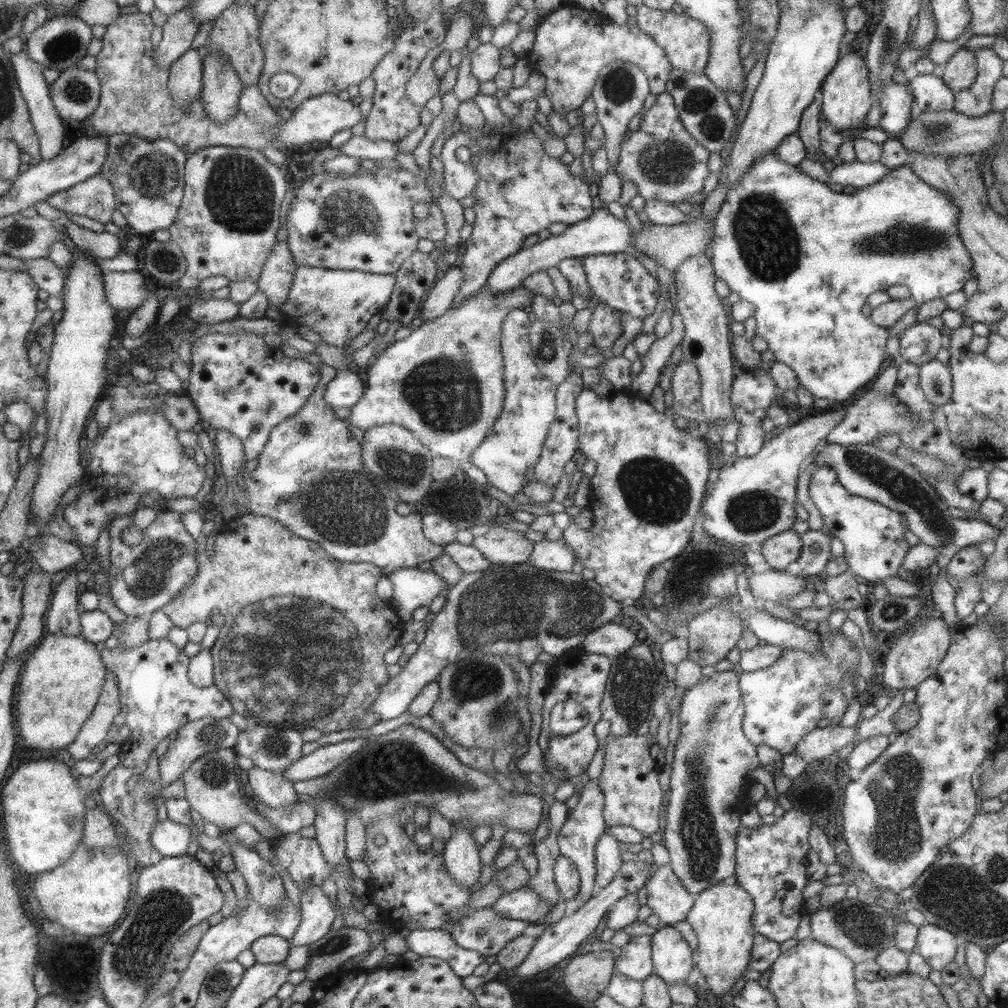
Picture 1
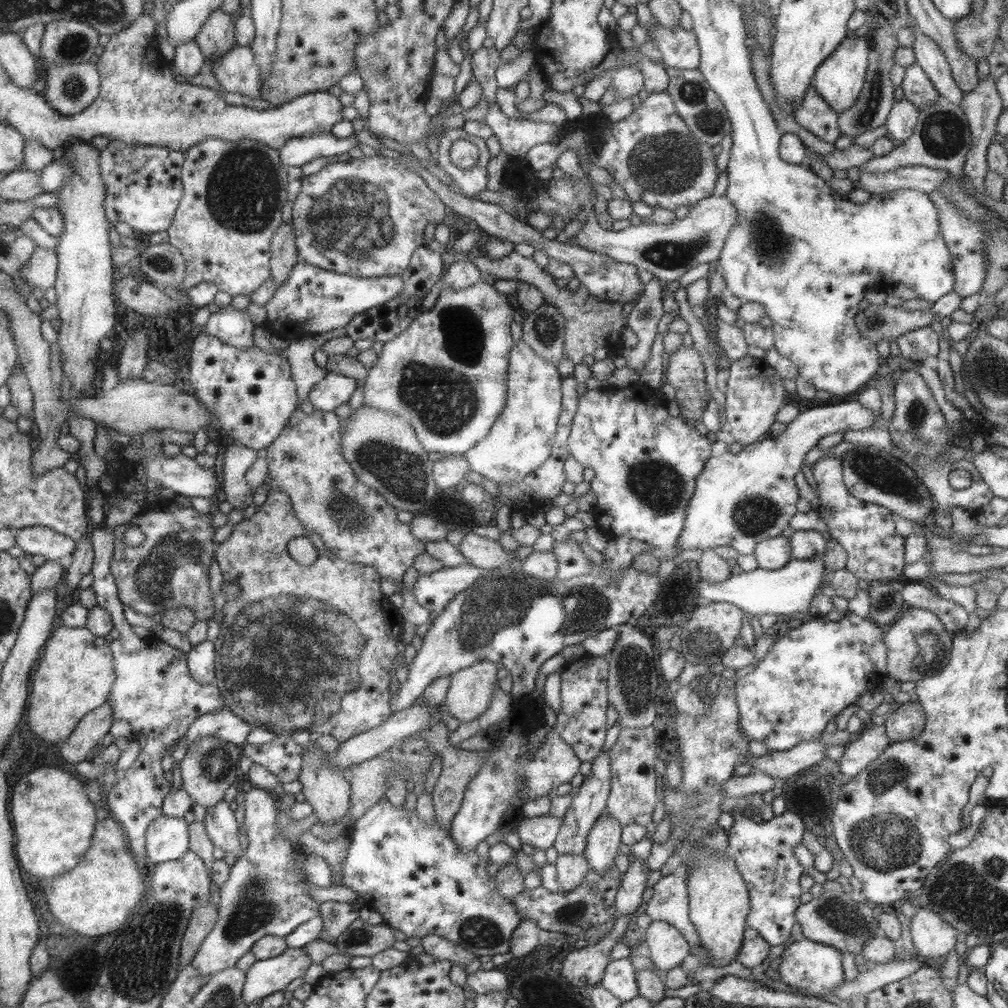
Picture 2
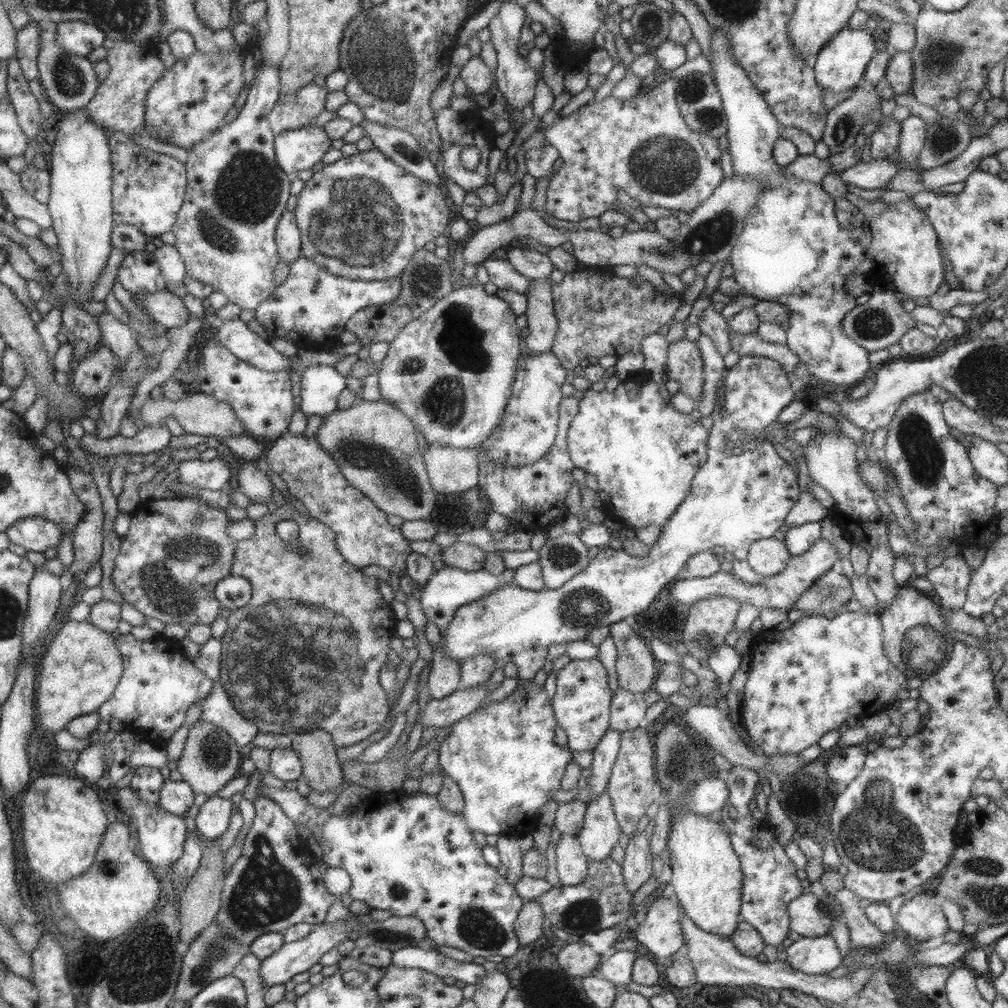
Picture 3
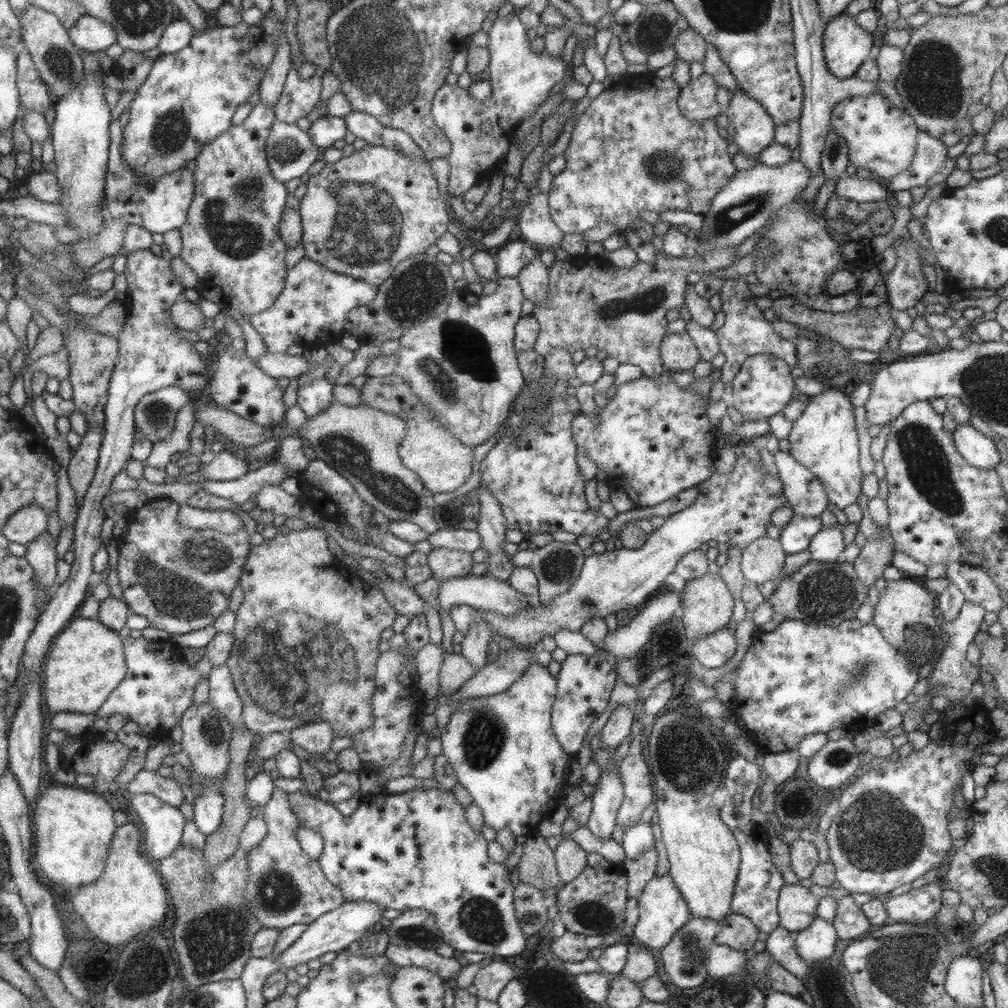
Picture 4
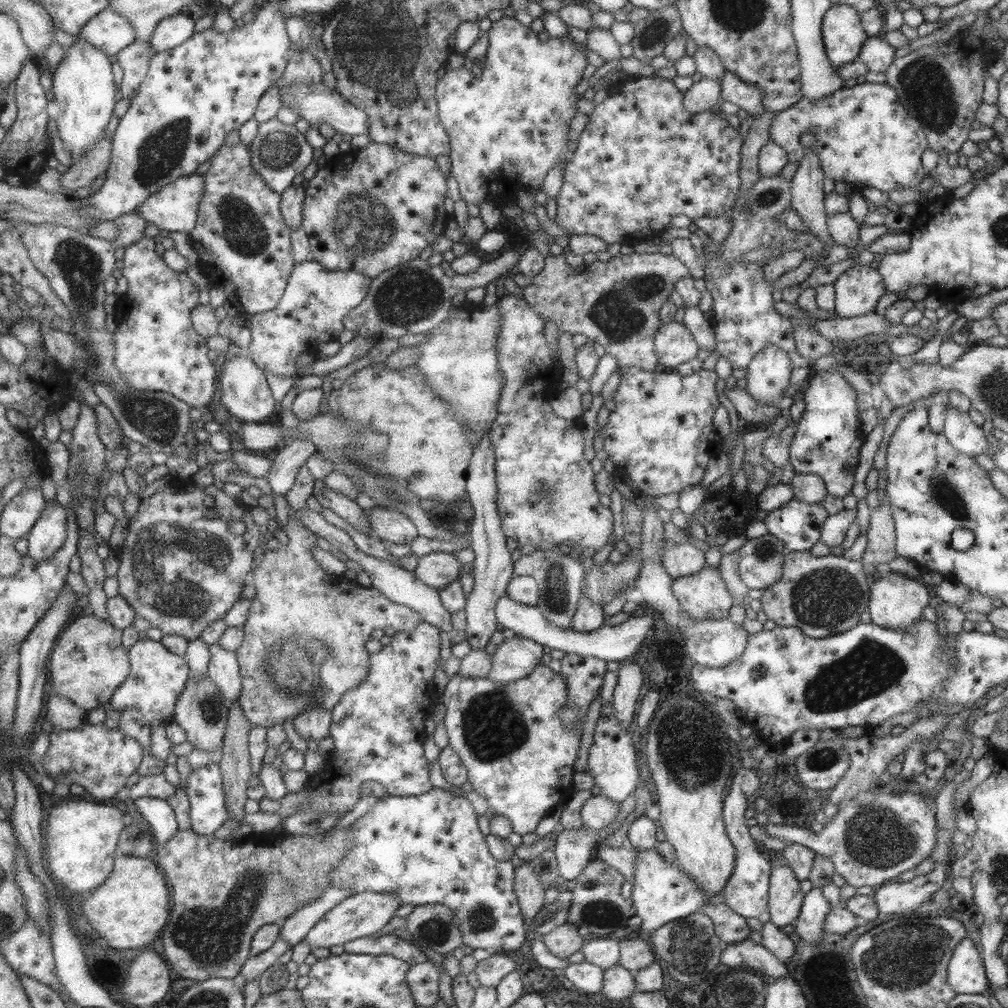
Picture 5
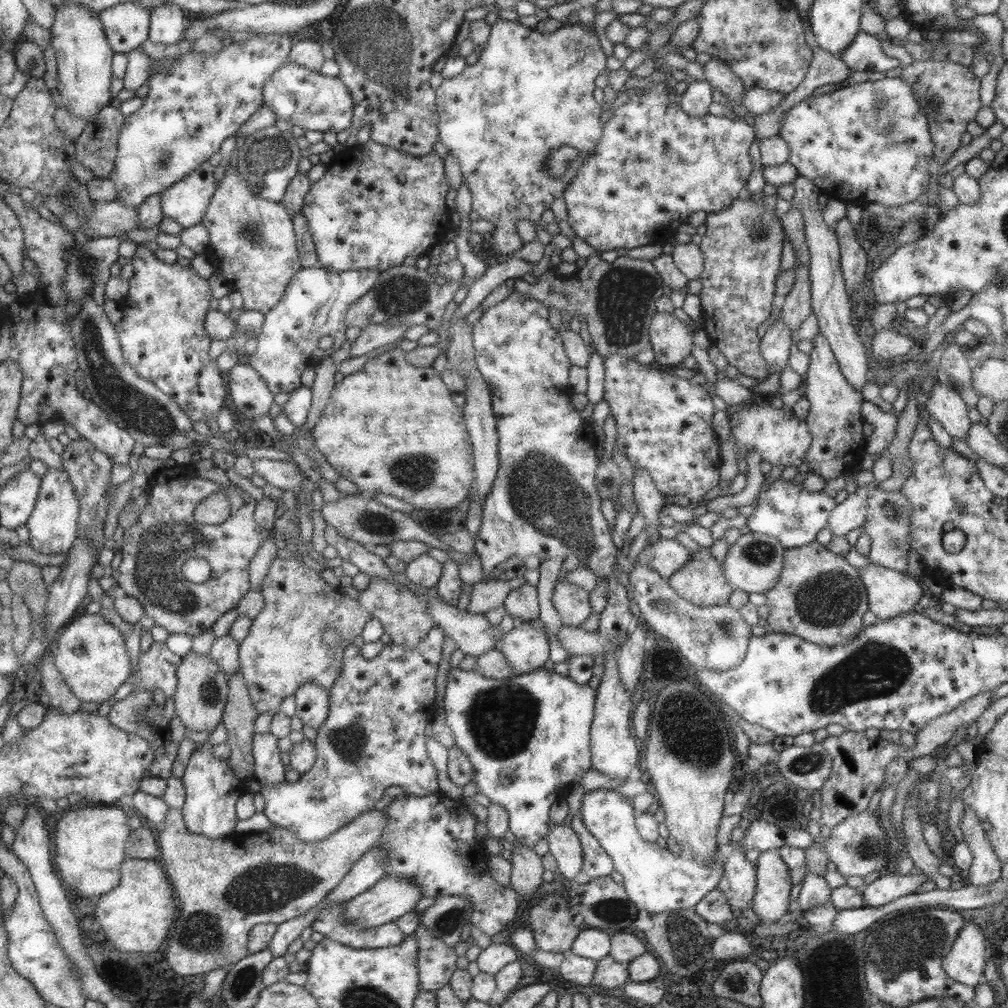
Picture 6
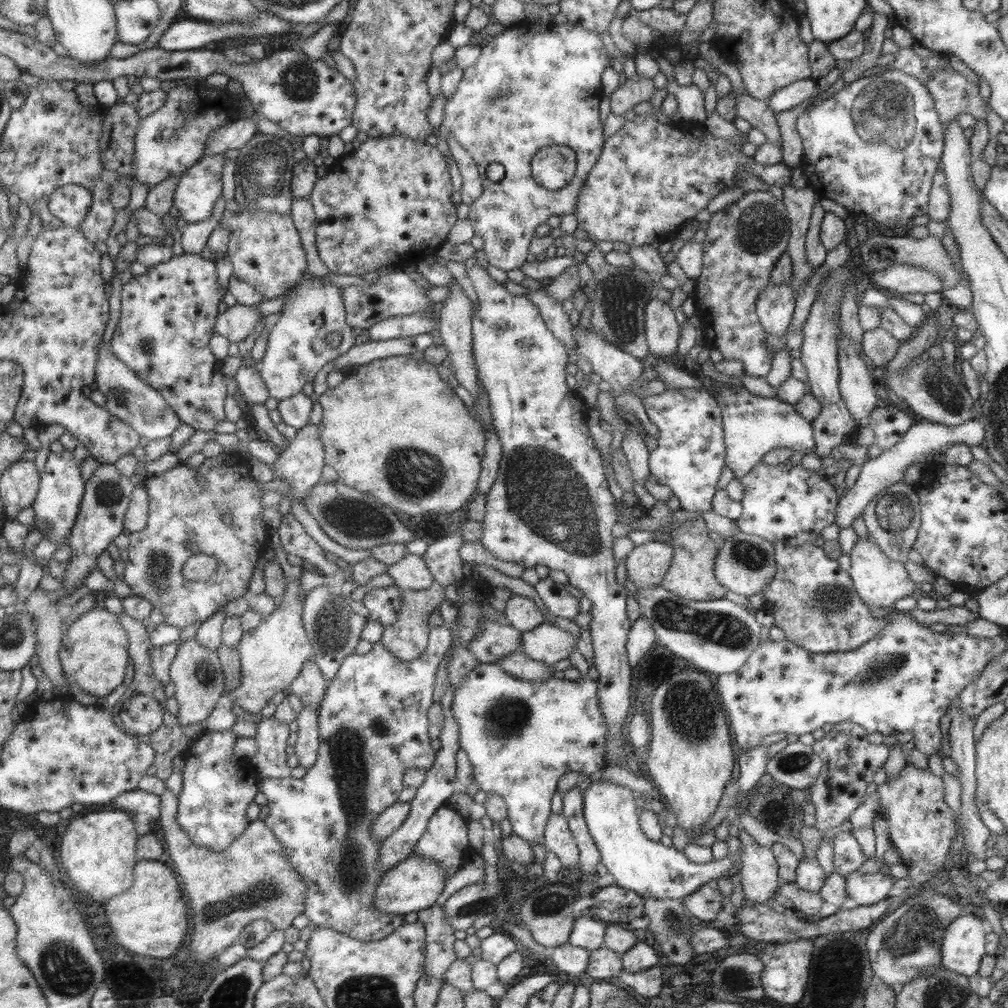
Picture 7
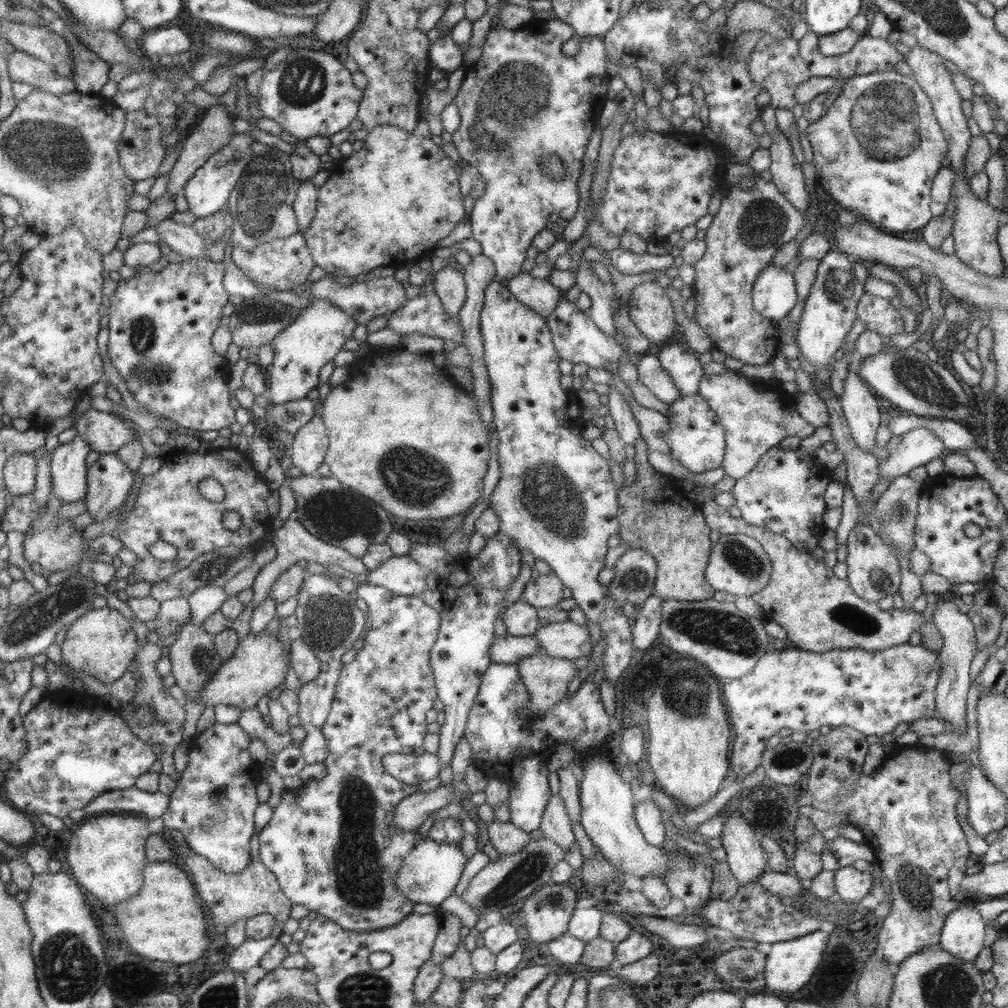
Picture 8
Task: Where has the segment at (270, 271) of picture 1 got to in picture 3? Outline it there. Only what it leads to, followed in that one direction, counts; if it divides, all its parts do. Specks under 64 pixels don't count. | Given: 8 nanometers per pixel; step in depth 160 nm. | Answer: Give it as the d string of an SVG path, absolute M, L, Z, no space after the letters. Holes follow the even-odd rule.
M284 210L275 227L274 239L276 251L281 262L289 264L300 255L300 230L297 228L294 214Z

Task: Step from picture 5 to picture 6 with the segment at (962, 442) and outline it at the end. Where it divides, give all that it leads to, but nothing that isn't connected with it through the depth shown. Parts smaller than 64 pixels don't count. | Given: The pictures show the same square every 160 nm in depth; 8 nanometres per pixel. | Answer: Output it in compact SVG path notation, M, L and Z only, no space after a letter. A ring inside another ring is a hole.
M933 383L924 414L939 422L952 441L967 438L972 424L967 418L967 413L968 408L953 384Z

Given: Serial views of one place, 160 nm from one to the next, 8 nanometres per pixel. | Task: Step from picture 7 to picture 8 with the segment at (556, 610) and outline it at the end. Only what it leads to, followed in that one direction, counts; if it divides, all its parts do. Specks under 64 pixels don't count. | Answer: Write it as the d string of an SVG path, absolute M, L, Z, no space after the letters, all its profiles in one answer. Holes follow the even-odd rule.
M549 569L549 573L539 573L536 578L527 581L520 598L531 606L534 606L536 609L545 608L545 606L556 606L556 604L563 598L563 592L561 591L563 588L564 586L562 585L560 578Z

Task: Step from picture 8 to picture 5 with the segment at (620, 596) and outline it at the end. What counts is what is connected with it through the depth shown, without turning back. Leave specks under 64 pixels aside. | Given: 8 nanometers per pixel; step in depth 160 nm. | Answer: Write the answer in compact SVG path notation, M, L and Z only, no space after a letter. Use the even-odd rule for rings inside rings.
M681 543L667 548L660 563L666 573L673 579L695 574L706 566L703 552L688 543Z

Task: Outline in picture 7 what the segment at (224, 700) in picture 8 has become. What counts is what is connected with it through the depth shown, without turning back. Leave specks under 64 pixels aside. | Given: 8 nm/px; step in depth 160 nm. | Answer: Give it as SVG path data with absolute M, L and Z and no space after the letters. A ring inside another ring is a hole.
M299 580L285 581L285 592L278 598L282 599L283 603L279 608L275 608L266 617L263 616L260 623L250 631L242 631L239 639L237 650L240 657L240 683L235 690L224 694L229 702L236 704L245 712L250 714L259 713L262 708L271 701L271 698L277 692L285 690L290 687L291 681L299 674L299 669L303 666L305 661L312 658L312 650L310 642L304 633L301 622L302 600L297 597L299 594Z

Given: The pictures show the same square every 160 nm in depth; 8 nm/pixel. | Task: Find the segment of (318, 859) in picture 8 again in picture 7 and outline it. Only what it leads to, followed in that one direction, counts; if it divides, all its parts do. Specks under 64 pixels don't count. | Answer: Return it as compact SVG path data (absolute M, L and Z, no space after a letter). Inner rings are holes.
M393 585L371 588L365 592L362 604L368 610L368 618L385 627L395 622L399 616L402 606L400 596L400 590ZM429 626L426 649L414 660L402 661L380 641L361 655L346 656L335 678L326 688L318 708L317 758L303 778L263 779L258 790L266 797L268 815L262 820L282 846L286 862L305 881L303 915L315 927L336 930L356 941L380 941L394 928L404 924L401 914L381 914L373 910L375 887L381 881L379 851L382 840L372 835L372 822L398 800L403 771L407 768L426 770L432 765L435 751L427 735L426 710L433 703L435 672L451 641L450 626Z

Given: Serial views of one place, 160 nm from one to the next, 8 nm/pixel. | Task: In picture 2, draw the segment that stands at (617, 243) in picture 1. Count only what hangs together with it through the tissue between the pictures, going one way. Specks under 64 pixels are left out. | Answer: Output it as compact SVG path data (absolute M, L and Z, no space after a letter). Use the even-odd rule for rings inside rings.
M652 277L643 287L637 303L626 316L628 327L636 334L637 343L633 349L623 349L622 357L627 368L638 368L649 358L649 350L657 330L657 322L664 313L662 307L661 285Z

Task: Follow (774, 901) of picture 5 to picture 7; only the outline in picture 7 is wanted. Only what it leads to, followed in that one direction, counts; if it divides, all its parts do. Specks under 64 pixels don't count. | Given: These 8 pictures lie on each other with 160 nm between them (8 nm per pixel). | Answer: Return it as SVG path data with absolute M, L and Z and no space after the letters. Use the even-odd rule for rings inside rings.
M744 830L739 831L734 843L740 843L742 848L738 875L744 899L765 904L769 898L776 897L780 885L777 863L769 845L756 841Z

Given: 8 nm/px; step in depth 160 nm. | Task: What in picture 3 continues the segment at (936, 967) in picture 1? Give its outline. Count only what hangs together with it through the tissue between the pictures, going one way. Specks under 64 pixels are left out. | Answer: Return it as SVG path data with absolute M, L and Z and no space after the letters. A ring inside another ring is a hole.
M926 890L904 900L894 916L897 931L913 941L929 940L945 934L949 928L939 905L937 896Z

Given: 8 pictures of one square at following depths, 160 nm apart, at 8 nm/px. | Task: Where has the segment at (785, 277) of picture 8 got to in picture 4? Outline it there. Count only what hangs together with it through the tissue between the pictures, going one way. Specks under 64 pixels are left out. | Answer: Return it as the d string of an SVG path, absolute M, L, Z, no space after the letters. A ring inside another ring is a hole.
M756 354L747 357L732 378L731 406L739 412L743 422L767 420L769 416L782 412L795 397L791 367L773 355Z

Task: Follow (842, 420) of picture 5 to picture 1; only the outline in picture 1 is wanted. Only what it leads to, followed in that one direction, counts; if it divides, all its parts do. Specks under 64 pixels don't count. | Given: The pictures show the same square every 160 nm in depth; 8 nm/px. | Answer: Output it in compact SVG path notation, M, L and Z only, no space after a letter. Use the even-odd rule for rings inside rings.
M816 466L808 488L808 495L822 518L823 530L843 543L848 572L868 585L897 575L903 557L910 548L903 536L900 512L878 502L865 503L860 496L847 493L841 487L835 470L829 466Z

